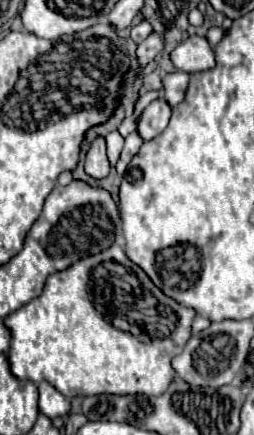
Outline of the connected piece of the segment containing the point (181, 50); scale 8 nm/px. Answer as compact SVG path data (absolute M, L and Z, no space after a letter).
M190 36L172 50L170 60L178 70L188 74L202 72L214 66L214 50L204 36Z

